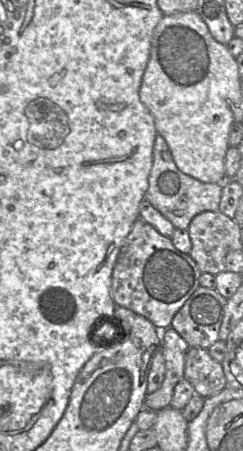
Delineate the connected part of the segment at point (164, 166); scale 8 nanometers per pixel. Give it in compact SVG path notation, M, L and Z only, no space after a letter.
M157 134L153 148L153 164L145 199L175 228L188 229L191 220L206 211L219 210L223 183L203 183L178 169L165 139Z

